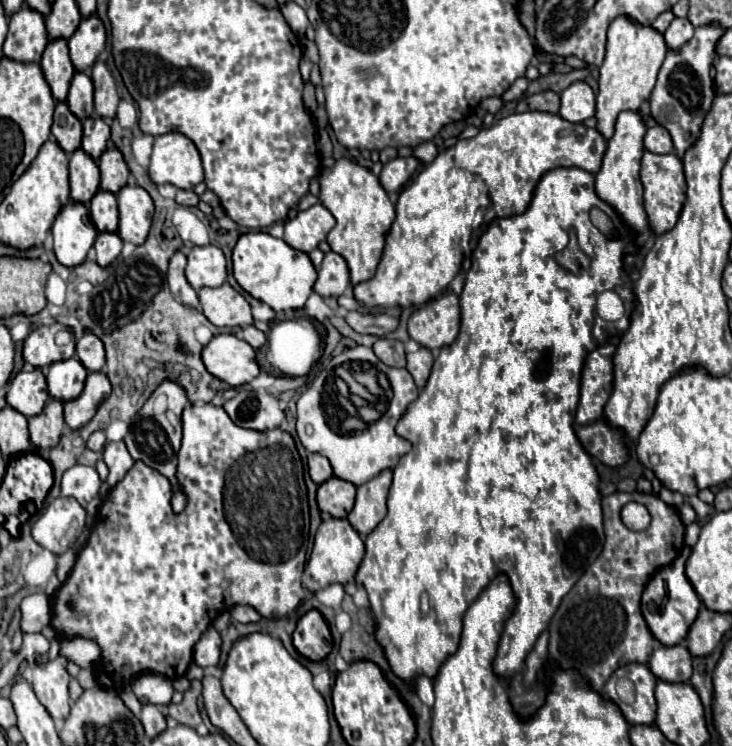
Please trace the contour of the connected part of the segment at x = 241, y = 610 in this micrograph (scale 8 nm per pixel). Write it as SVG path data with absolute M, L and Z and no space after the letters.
M238 605L238 607L232 607L230 609L230 615L232 615L232 619L236 619L236 621L240 621L240 623L256 623L256 621L260 621L262 617L252 609L252 607L242 607L242 605Z

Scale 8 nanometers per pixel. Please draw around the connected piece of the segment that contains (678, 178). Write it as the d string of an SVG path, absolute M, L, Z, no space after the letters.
M646 151L642 157L640 179L644 185L644 207L648 213L650 227L656 235L662 235L674 227L674 223L678 221L678 215L682 211L684 199L686 199L686 179L684 179L682 161L674 153L656 155L656 153Z

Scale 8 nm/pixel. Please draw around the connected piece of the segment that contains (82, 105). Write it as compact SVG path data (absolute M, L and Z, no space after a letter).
M76 73L70 85L70 93L68 93L68 107L70 111L74 111L74 115L78 115L80 121L88 119L90 115L94 115L94 87L92 87L92 79L88 73Z

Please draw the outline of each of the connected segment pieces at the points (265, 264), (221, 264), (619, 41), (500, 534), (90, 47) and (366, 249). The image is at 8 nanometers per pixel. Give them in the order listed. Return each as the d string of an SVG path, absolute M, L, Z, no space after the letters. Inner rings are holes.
M260 231L240 235L232 251L232 265L232 273L238 285L254 299L270 305L276 313L288 309L302 309L316 281L316 269L306 253L296 251L288 247L282 239Z
M214 245L192 247L186 265L186 279L196 291L202 287L220 287L226 281L224 253Z
M618 17L608 29L606 57L600 67L598 95L596 95L596 131L610 139L614 135L614 123L622 111L638 111L656 85L656 75L666 57L664 37L652 27L642 27L632 23L628 17Z
M558 167L558 169L548 171L538 181L534 197L522 215L496 219L494 223L490 223L488 231L480 237L480 241L472 253L472 267L466 275L464 291L460 295L460 317L462 317L460 333L452 345L440 349L440 355L434 361L434 367L432 367L432 373L430 373L426 387L422 389L420 397L414 403L410 403L406 415L402 417L402 421L396 427L396 433L412 443L412 451L406 453L394 469L394 481L392 481L390 491L388 491L388 515L364 539L366 555L364 555L360 569L356 573L356 583L362 585L368 593L370 609L374 613L374 625L376 625L374 635L378 639L378 645L382 647L382 651L390 663L392 673L396 677L400 677L408 687L414 687L416 679L420 675L434 679L438 675L438 667L442 667L442 663L450 655L454 655L454 651L458 651L458 643L460 643L460 635L462 635L462 619L464 619L466 609L470 607L474 597L480 595L490 585L490 581L494 581L498 575L508 577L510 587L514 591L516 605L512 609L512 615L504 623L504 631L502 631L496 661L494 661L494 673L500 679L512 679L518 673L522 673L526 655L532 651L534 643L538 641L542 631L548 627L554 611L558 609L558 603L562 601L566 591L570 591L570 587L574 587L574 583L582 577L586 567L590 567L590 563L594 563L594 559L600 555L600 551L604 547L598 473L592 465L590 455L582 449L572 425L574 425L574 411L576 411L578 395L580 395L580 371L582 371L586 355L590 351L594 351L594 347L600 347L602 343L606 343L608 335L616 335L616 333L620 335L628 329L630 311L634 307L634 295L632 295L632 277L630 277L630 273L626 273L622 269L622 257L624 257L624 253L636 253L638 249L634 247L632 241L628 243L628 237L634 239L632 233L628 233L628 229L620 229L618 237L606 237L598 227L594 227L590 217L588 217L588 211L592 207L598 207L604 213L612 215L612 209L594 193L594 175L584 171L584 169L576 169L576 167L572 167L572 169ZM570 227L576 229L580 247L592 259L590 269L580 271L578 275L568 273L566 269L562 269L554 261L554 253L562 251L568 245L568 229ZM606 289L616 291L624 299L624 305L626 305L624 317L614 321L614 323L600 319L596 313L596 297ZM422 593L428 593L428 601L430 601L430 613L426 617L422 617L422 613L420 613Z
M92 15L88 19L84 19L76 33L68 39L68 47L70 47L70 59L74 63L76 71L90 71L92 65L96 63L98 55L102 53L106 43L106 31L102 21Z
M338 159L332 167L324 167L318 175L320 203L334 215L336 225L328 233L332 251L340 253L350 267L352 285L370 279L376 273L376 265L382 257L384 235L394 221L394 205L388 193L380 185L380 179L366 167L352 159Z

